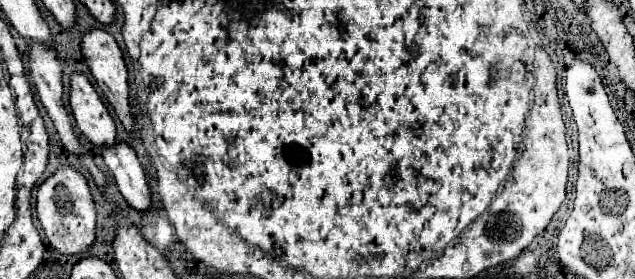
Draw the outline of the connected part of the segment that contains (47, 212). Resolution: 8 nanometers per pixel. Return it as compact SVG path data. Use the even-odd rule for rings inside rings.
M62 163L40 187L36 197L36 213L46 237L54 249L66 255L84 251L94 243L96 237L96 209L88 189L86 177L72 165Z

